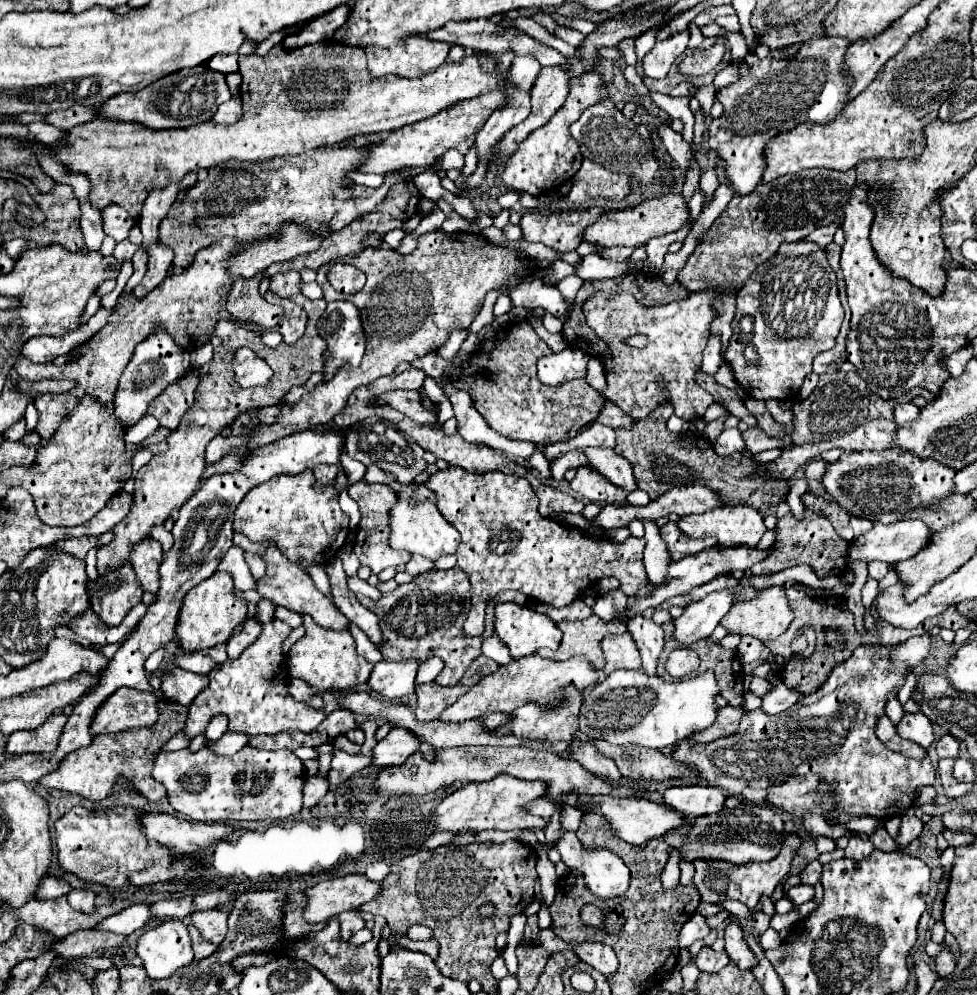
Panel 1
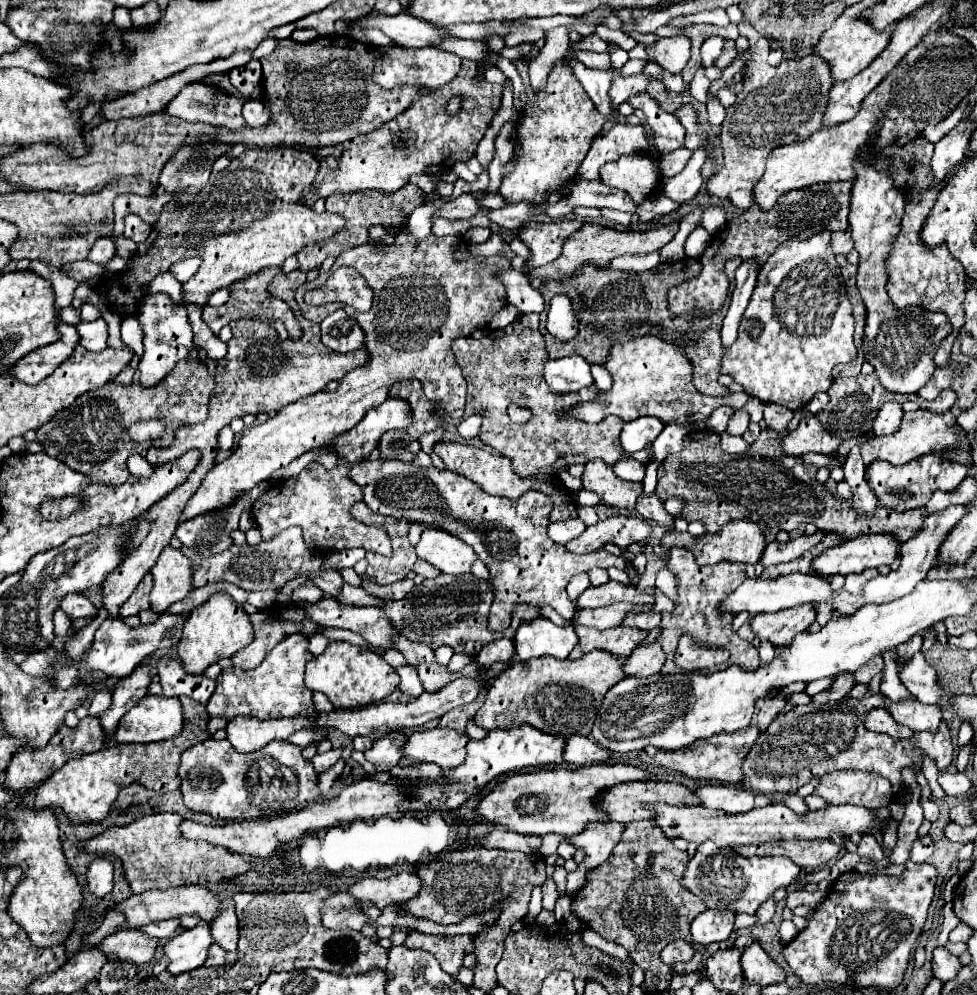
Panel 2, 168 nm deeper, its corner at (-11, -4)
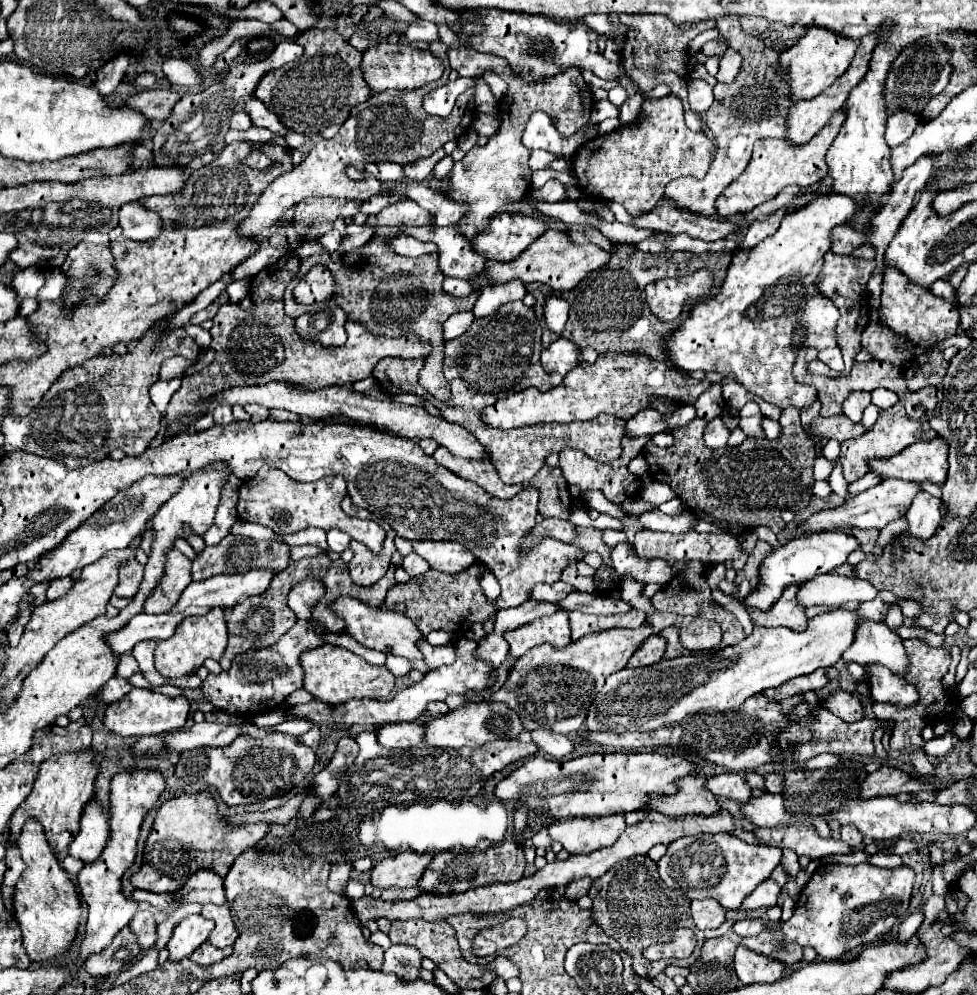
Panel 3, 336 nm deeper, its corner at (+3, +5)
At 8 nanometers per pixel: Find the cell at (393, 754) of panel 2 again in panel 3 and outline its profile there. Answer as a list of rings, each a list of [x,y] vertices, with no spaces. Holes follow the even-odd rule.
[[[392,723],[392,725],[380,725],[378,731],[378,743],[384,749],[408,749],[422,741],[422,723]]]

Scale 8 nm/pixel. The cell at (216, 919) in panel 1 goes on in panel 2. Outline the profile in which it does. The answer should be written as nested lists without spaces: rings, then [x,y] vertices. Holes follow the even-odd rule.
[[[226,906],[220,910],[220,916],[210,924],[212,936],[216,944],[220,944],[224,950],[236,950],[238,946],[238,918],[234,912],[234,906]]]

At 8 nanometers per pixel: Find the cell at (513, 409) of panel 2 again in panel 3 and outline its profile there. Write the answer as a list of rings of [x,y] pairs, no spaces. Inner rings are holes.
[[[606,353],[600,355],[594,363],[576,365],[566,377],[564,383],[540,393],[534,387],[522,389],[502,401],[496,401],[492,407],[482,411],[482,421],[492,427],[512,429],[534,423],[570,423],[570,421],[590,421],[600,413],[616,415],[620,419],[630,419],[642,409],[650,407],[650,397],[668,397],[678,405],[694,405],[700,393],[710,387],[710,381],[698,383],[690,375],[684,375],[662,361],[656,361],[642,353]],[[634,379],[634,381],[632,381]],[[610,381],[610,383],[608,383]]]

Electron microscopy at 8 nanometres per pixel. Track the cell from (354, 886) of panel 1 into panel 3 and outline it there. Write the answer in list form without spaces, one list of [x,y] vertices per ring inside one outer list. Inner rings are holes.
[[[414,851],[388,857],[374,865],[370,873],[370,885],[376,889],[416,887],[432,857],[434,855],[414,855]]]

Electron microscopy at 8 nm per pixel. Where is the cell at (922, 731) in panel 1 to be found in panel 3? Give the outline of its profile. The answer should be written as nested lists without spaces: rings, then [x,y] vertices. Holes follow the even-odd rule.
[[[870,667],[870,683],[872,683],[872,699],[878,703],[892,703],[896,707],[912,707],[920,701],[920,695],[914,685],[910,685],[906,679],[894,675],[892,671],[886,671],[886,667]]]

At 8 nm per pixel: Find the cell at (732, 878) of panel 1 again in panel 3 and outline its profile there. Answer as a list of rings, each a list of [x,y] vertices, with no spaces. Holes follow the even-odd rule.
[[[690,835],[668,845],[666,855],[658,861],[658,871],[666,887],[688,899],[718,899],[724,909],[736,911],[740,903],[770,877],[782,859],[782,849],[750,845],[736,835]]]

